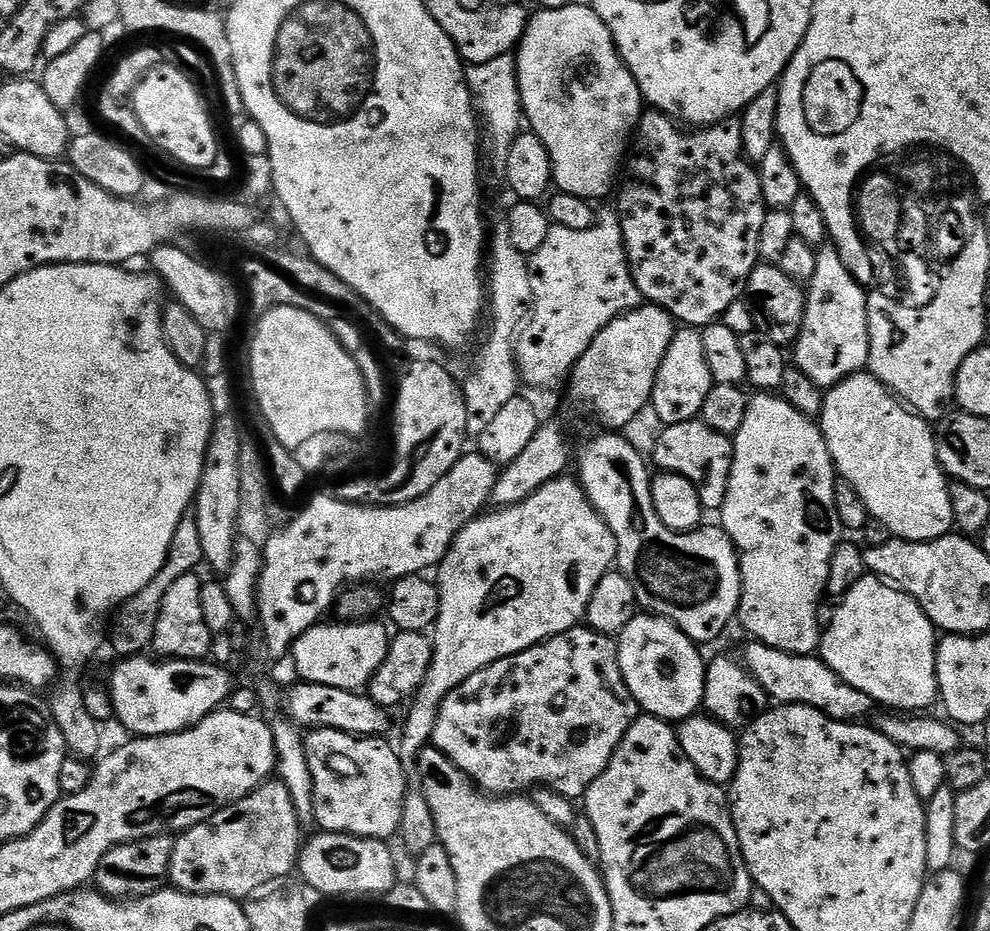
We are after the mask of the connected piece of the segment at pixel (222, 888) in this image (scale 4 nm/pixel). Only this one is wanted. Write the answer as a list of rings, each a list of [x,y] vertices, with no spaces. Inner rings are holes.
[[[279,778],[269,779],[246,798],[226,806],[204,823],[185,828],[179,833],[172,846],[167,879],[171,887],[179,888],[181,892],[203,896],[230,896],[239,901],[255,897],[265,886],[293,875],[302,851],[300,831],[302,825],[296,817],[294,802],[290,802],[290,790],[286,790]]]

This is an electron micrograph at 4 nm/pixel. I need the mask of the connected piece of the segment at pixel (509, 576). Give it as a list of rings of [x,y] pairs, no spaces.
[[[565,474],[556,480],[552,480],[534,494],[530,494],[530,498],[526,498],[514,506],[485,511],[477,516],[476,519],[470,521],[454,538],[450,550],[445,554],[443,560],[440,561],[438,571],[434,576],[436,586],[440,589],[440,613],[436,619],[434,639],[432,641],[432,665],[422,682],[422,686],[411,701],[410,707],[412,709],[409,710],[408,717],[404,720],[404,732],[406,735],[432,736],[435,732],[437,735],[438,725],[442,720],[444,699],[463,680],[478,674],[478,670],[482,670],[502,658],[513,656],[527,648],[533,648],[535,644],[543,644],[545,640],[555,636],[563,636],[565,632],[577,627],[587,617],[588,603],[598,586],[598,582],[602,582],[604,575],[616,564],[616,539],[610,530],[610,526],[606,526],[604,519],[596,513],[594,506],[588,501],[588,495],[584,493],[584,487],[581,486],[579,479],[572,477],[571,480],[570,477],[571,475]]]

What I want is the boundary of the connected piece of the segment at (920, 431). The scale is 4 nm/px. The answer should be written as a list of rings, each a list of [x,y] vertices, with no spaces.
[[[867,371],[855,372],[827,389],[818,423],[824,431],[826,446],[839,479],[850,482],[850,486],[858,490],[858,498],[866,502],[869,517],[880,522],[895,539],[923,542],[937,540],[953,531],[954,510],[948,489],[950,480],[938,462],[933,425],[893,396],[877,376]]]

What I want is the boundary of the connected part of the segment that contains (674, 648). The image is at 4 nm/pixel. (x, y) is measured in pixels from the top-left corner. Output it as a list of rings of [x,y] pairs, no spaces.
[[[638,614],[631,620],[626,627],[624,627],[618,633],[618,643],[616,645],[616,653],[618,654],[618,662],[620,663],[620,669],[622,670],[622,678],[624,679],[623,687],[630,690],[630,694],[636,700],[637,709],[641,713],[657,716],[659,720],[667,720],[669,722],[679,722],[682,720],[688,720],[694,715],[697,715],[701,711],[704,703],[704,687],[706,686],[706,660],[700,657],[701,649],[698,647],[696,641],[691,640],[678,625],[670,623],[664,616],[657,616],[655,614]]]

